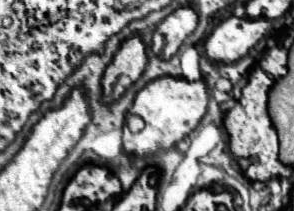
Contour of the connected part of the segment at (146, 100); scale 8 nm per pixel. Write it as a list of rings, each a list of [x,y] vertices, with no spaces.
[[[161,76],[151,80],[145,88],[141,88],[135,94],[133,106],[129,108],[129,114],[139,114],[145,120],[145,128],[141,132],[131,132],[129,126],[125,124],[123,150],[133,156],[147,156],[155,150],[175,146],[181,138],[185,138],[199,126],[201,118],[205,116],[207,102],[209,102],[209,86],[205,78],[199,78],[195,82],[175,76]]]

